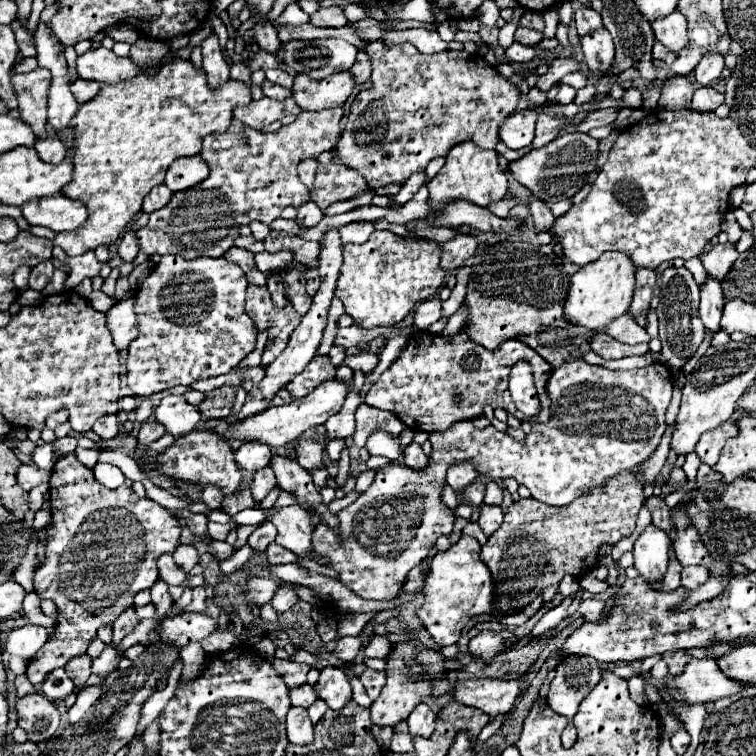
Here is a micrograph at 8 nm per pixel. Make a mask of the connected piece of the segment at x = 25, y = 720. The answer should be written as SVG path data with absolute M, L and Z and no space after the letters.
M32 693L22 699L16 699L18 727L28 733L28 741L42 743L54 735L60 725L58 707L48 701L42 693Z

